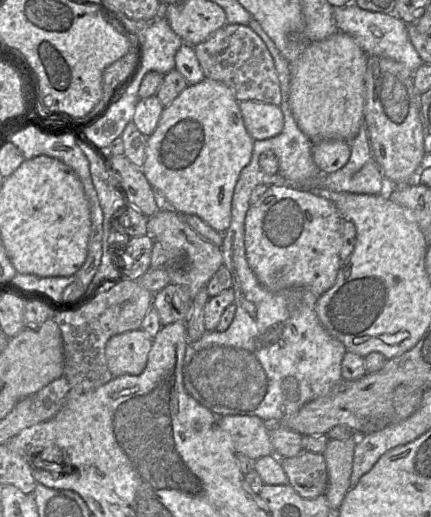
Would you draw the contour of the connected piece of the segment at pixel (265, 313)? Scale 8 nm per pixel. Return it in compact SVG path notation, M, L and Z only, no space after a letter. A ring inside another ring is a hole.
M251 19L248 26L257 33L267 46L273 57L277 71L284 126L280 134L275 137L254 141L253 153L249 164L241 171L236 183L232 204L231 223L223 233L223 265L231 274L232 289L234 291L234 304L236 306L233 321L227 330L223 332L208 331L195 342L189 342L183 363L183 384L187 393L199 404L209 409L217 417L226 415L257 416L271 424L278 424L284 419L298 412L306 403L326 395L339 381L341 381L341 362L346 347L333 337L321 324L317 313L316 303L320 296L314 294L308 288L295 286L272 292L264 288L250 268L245 254L244 223L246 214L250 208L249 199L256 186L287 186L291 187L306 179L314 178L319 181L321 189L331 192L347 192L352 194L379 195L383 174L377 166L368 138L368 131L364 125L360 127L358 134L349 141L350 157L344 167L331 174L321 174L312 157L312 142L301 132L293 117L289 105L290 90L290 63L277 49L272 39L263 30L261 25ZM264 151L272 151L278 158L279 171L275 175L267 175L259 167L259 156Z

